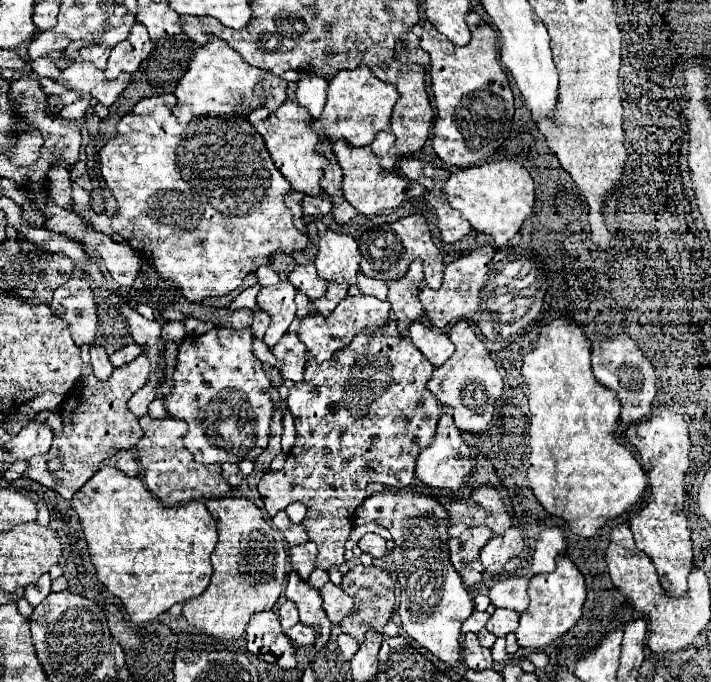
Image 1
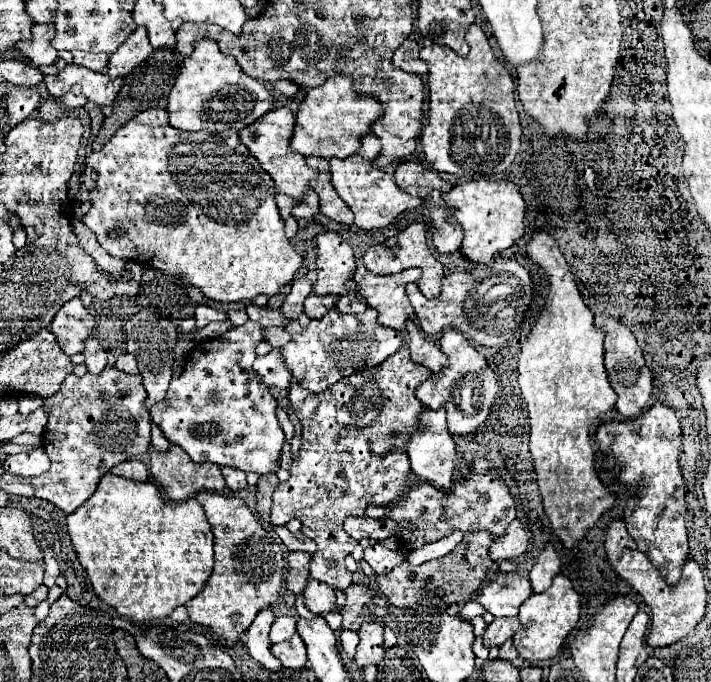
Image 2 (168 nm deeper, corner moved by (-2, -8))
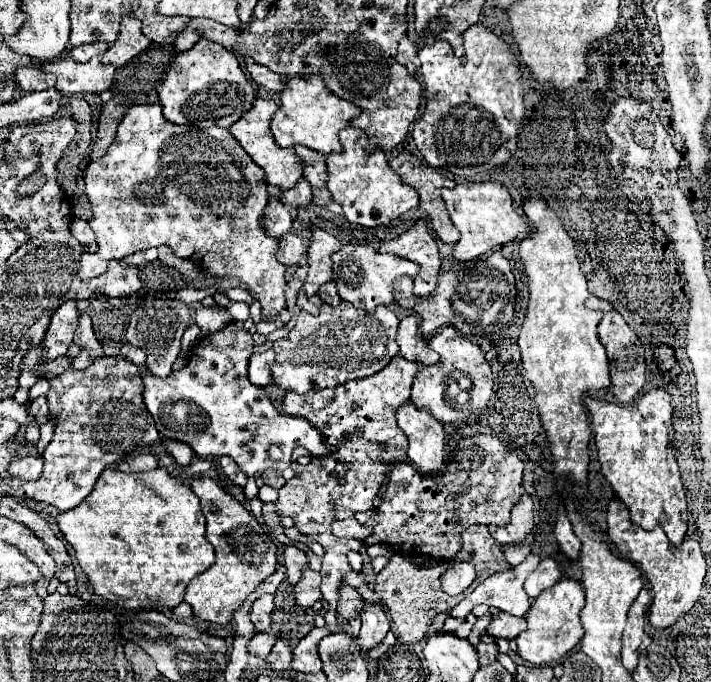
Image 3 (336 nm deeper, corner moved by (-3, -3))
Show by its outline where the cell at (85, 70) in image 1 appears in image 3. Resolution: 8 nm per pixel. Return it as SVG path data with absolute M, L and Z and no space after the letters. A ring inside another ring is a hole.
M71 57L67 59L55 59L49 63L43 63L45 71L51 71L57 75L55 87L63 93L101 93L107 91L113 83L115 69L111 65L101 63L99 57L89 59L87 63L79 63Z

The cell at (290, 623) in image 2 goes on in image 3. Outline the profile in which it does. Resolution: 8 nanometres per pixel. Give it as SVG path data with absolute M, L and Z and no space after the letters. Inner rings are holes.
M255 633L251 641L247 643L247 651L255 657L267 657L271 647L275 645L275 635L273 633Z

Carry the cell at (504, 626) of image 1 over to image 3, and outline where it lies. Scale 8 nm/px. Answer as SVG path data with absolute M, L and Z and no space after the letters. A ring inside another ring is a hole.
M495 613L491 617L487 633L495 639L499 639L499 637L515 639L525 627L527 627L527 623L521 617L513 617L513 615L507 615L507 613Z

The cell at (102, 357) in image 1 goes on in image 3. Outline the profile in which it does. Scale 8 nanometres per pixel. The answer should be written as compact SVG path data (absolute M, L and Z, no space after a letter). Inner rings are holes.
M81 313L81 315L79 315L79 325L77 325L77 329L75 329L75 343L77 343L81 349L87 349L93 359L103 355L103 347L101 347L101 343L97 341L97 337L95 337L95 333L93 333L91 317L89 317L87 313Z

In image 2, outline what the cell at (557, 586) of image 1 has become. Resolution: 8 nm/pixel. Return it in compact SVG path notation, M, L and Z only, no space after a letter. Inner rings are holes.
M564 574L554 576L554 582L546 592L530 594L530 598L520 608L518 620L520 620L522 628L512 638L518 654L524 660L530 660L530 662L554 658L558 654L558 650L562 648L566 636L576 626L578 618L580 618L580 596L578 596L578 592L574 590L568 576L564 576Z

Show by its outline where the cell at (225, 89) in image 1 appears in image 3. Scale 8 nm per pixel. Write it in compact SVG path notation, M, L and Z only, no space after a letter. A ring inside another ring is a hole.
M201 37L193 49L175 57L165 79L157 87L157 95L163 105L165 119L175 125L193 123L201 127L205 121L213 121L225 129L241 119L241 115L251 109L255 99L255 91L247 81L237 57L205 37Z

